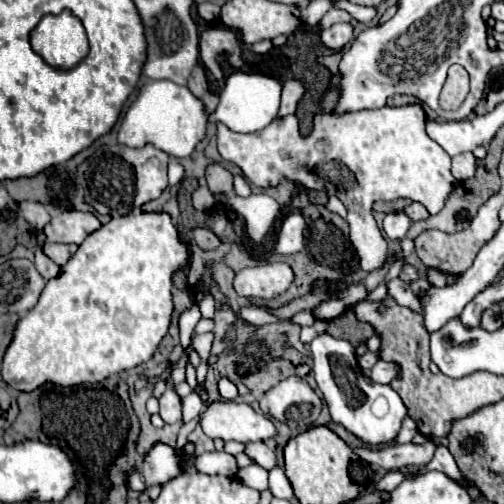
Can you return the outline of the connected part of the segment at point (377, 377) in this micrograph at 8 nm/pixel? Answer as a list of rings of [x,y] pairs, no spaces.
[[[378,360],[370,372],[370,378],[372,382],[378,382],[378,384],[390,384],[392,378],[398,374],[398,366],[392,364],[392,362],[382,362]]]

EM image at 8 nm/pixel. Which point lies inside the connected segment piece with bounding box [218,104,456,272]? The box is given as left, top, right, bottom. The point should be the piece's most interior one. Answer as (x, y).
(362, 156)

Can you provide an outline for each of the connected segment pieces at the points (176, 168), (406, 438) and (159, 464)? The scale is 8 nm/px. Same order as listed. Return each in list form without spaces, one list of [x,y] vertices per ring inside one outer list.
[[[172,158],[170,160],[170,166],[168,166],[168,180],[170,180],[170,186],[176,186],[176,184],[180,184],[182,182],[182,178],[184,178],[184,166],[176,160],[176,158]]]
[[[406,418],[406,420],[402,422],[402,428],[400,428],[400,434],[398,434],[396,442],[398,442],[398,444],[408,444],[408,442],[414,438],[414,434],[418,434],[418,428],[416,428],[416,424],[414,424],[412,418]]]
[[[156,444],[144,460],[144,470],[134,470],[128,480],[128,488],[146,490],[152,484],[166,484],[180,474],[178,452],[166,444]]]

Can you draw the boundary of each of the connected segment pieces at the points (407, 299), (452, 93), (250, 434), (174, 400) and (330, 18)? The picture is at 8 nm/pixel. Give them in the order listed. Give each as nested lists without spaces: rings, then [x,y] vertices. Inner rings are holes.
[[[394,278],[394,280],[388,284],[388,292],[394,296],[394,300],[396,300],[398,304],[402,304],[402,306],[410,306],[412,310],[416,310],[416,312],[422,314],[422,310],[424,310],[422,300],[420,300],[420,298],[410,290],[410,286],[404,284],[402,280]]]
[[[454,64],[448,70],[448,80],[440,94],[440,106],[444,110],[456,110],[464,102],[466,94],[468,94],[468,74],[462,66]]]
[[[224,400],[206,404],[200,426],[210,438],[220,438],[224,442],[234,440],[243,444],[265,441],[278,434],[272,420],[262,412],[256,412],[248,404]]]
[[[164,392],[160,398],[160,416],[166,416],[166,424],[174,424],[182,420],[182,404],[178,394],[174,392]]]
[[[332,6],[322,20],[324,20],[324,22],[320,22],[320,26],[322,26],[322,28],[328,28],[328,26],[332,26],[332,24],[336,24],[336,22],[350,22],[352,16],[350,16],[346,10],[340,10],[340,8]]]

